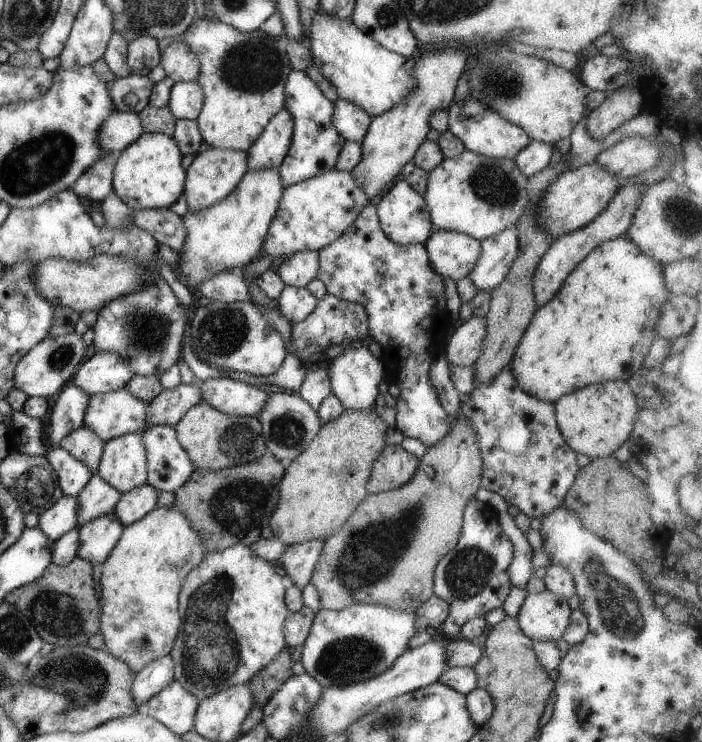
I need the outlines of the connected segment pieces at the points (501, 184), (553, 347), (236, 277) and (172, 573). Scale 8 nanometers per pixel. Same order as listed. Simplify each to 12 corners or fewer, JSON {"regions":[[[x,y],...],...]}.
{"regions":[[[464,149],[429,172],[434,229],[481,241],[517,224],[527,178]],[[630,238],[598,244],[510,362],[554,404],[627,381],[670,300]],[[220,272],[198,286],[201,296],[228,304],[250,299],[238,272]],[[173,506],[103,562],[100,632],[136,674],[180,637],[204,544]]]}

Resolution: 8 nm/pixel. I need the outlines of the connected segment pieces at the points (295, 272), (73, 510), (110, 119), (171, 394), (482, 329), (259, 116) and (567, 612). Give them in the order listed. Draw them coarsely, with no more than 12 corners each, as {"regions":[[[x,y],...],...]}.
{"regions":[[[318,251],[297,252],[275,266],[286,285],[316,278]],[[62,495],[37,527],[58,540],[78,522],[78,498]],[[114,110],[98,134],[105,153],[120,154],[144,134],[138,113]],[[200,381],[163,389],[150,404],[150,426],[176,426],[202,401]],[[473,315],[449,336],[442,354],[473,366],[486,336],[486,319]],[[197,18],[203,145],[242,152],[285,106],[287,38]],[[548,589],[529,594],[517,623],[528,638],[557,642],[572,608]]]}

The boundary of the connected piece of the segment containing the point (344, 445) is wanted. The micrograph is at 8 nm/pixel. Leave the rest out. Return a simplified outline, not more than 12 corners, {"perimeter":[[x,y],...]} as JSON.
{"perimeter":[[344,409],[280,479],[269,524],[326,540],[369,494],[388,428]]}

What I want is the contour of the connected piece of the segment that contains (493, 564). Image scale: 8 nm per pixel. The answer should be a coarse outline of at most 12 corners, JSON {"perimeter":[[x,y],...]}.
{"perimeter":[[472,498],[456,546],[434,569],[439,626],[503,606],[514,546],[496,509]]}

